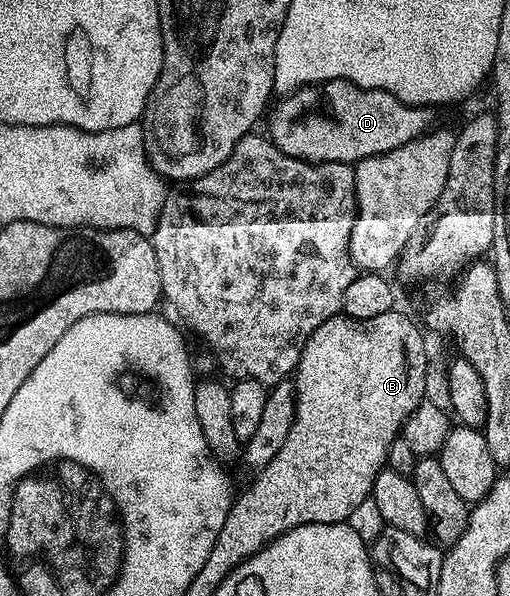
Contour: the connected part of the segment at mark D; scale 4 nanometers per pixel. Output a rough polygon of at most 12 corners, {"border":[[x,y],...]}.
{"border":[[346,78],[300,86],[268,137],[305,162],[357,164],[431,125],[427,107]]}

